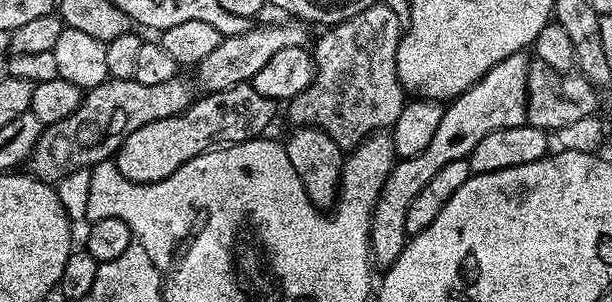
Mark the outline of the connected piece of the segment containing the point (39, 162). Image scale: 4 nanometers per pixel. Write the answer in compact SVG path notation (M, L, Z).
M183 76L165 80L165 84L141 84L134 78L108 77L97 88L84 93L83 103L77 112L65 120L57 120L57 124L43 127L31 157L25 163L26 169L42 182L59 184L67 173L86 171L98 162L114 159L121 144L133 132L137 132L137 128L145 128L145 124L153 124L153 120L177 116L191 107L197 94L192 83L188 82Z

